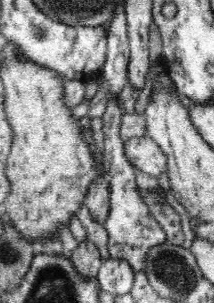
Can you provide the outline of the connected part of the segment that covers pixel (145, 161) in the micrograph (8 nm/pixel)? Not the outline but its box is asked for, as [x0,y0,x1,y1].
[124,135,167,178]

